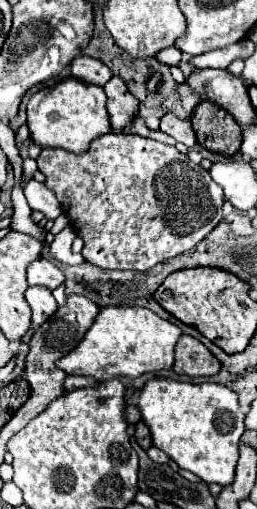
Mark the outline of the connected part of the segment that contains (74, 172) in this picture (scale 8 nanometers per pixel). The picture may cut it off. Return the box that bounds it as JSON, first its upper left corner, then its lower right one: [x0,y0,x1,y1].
[38,133,224,271]

